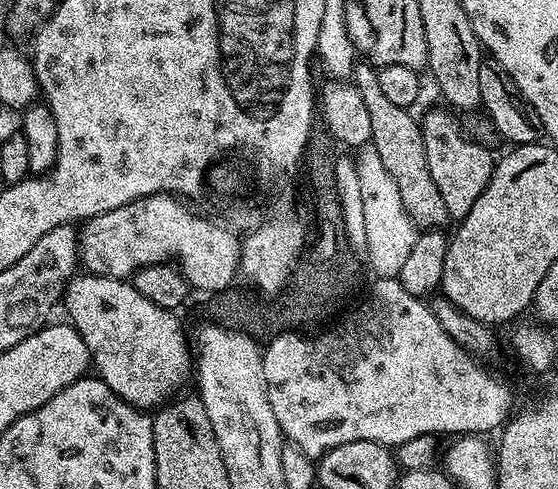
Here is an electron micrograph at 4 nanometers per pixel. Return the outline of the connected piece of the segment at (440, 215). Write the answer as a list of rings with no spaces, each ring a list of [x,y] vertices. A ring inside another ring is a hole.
[[[356,62],[354,69],[351,71],[350,82],[355,84],[355,87],[361,93],[361,98],[365,101],[365,109],[369,112],[369,121],[373,121],[371,144],[377,149],[381,162],[389,172],[389,177],[393,177],[393,181],[397,181],[397,189],[401,193],[401,205],[405,205],[405,211],[409,213],[409,217],[415,223],[416,228],[442,228],[444,226],[442,223],[448,222],[449,216],[445,209],[445,201],[441,198],[437,184],[433,181],[433,173],[429,173],[429,160],[425,157],[425,141],[419,128],[420,120],[416,116],[414,119],[408,108],[393,105],[393,101],[389,101],[389,97],[385,97],[385,93],[381,89],[379,71],[370,62]]]

